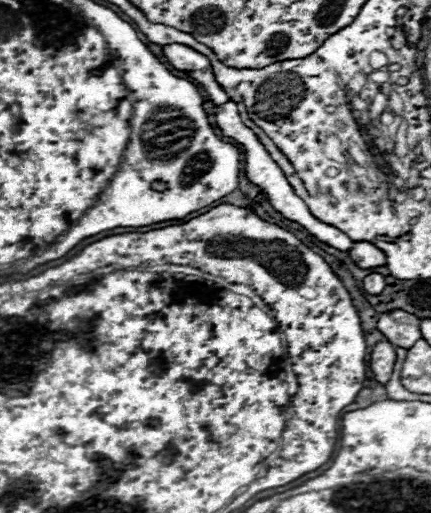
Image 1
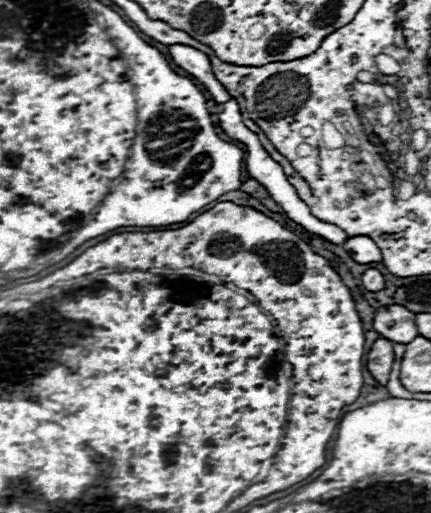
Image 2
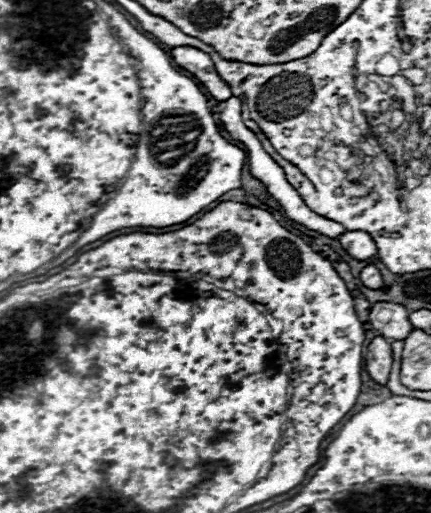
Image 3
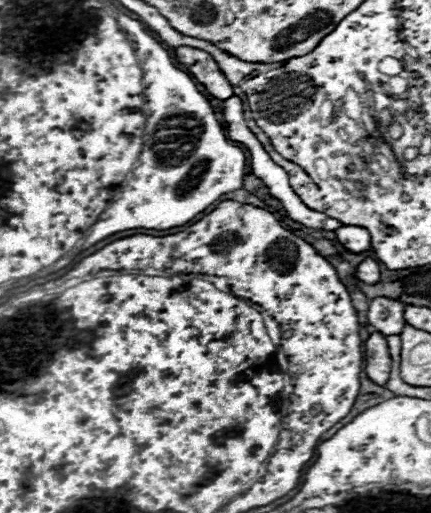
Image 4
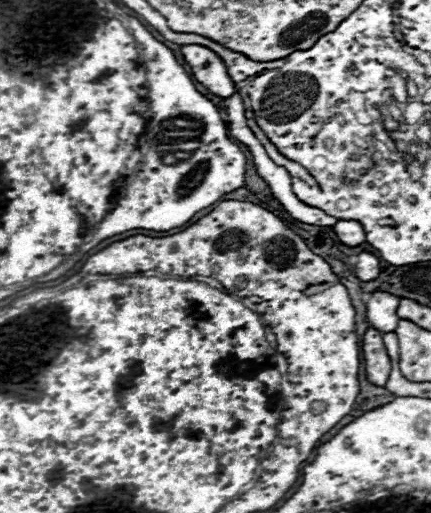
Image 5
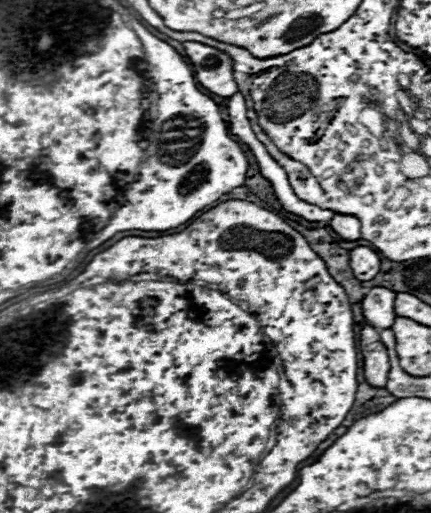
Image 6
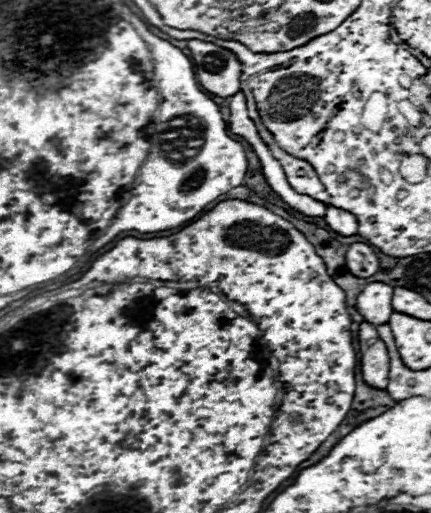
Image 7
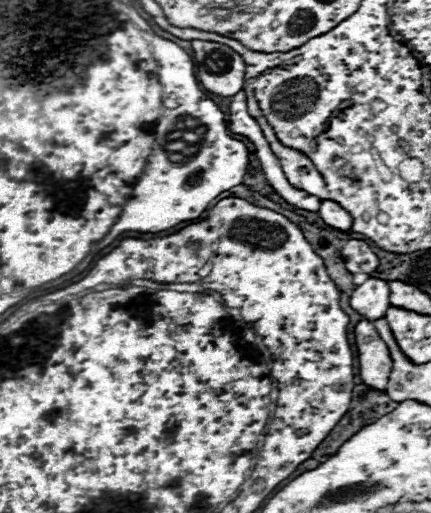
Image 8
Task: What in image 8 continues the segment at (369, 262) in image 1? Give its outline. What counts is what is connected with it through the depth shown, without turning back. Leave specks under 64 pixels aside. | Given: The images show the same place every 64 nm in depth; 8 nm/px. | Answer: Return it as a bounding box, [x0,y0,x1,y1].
[318,200,352,230]

